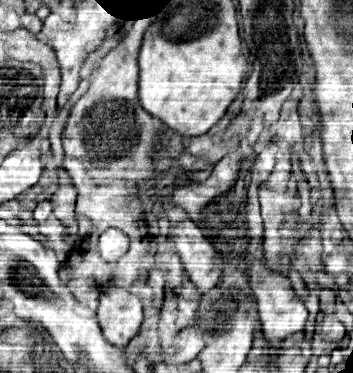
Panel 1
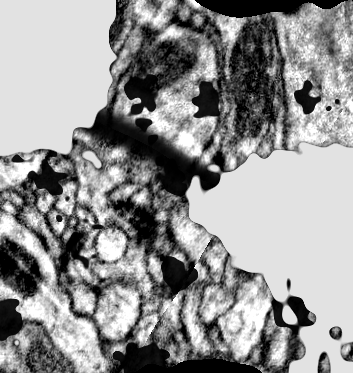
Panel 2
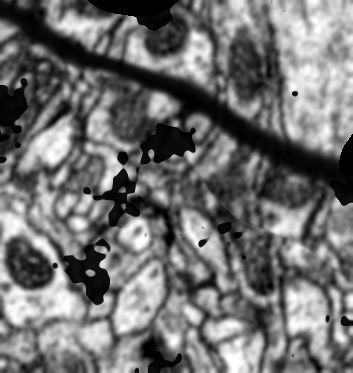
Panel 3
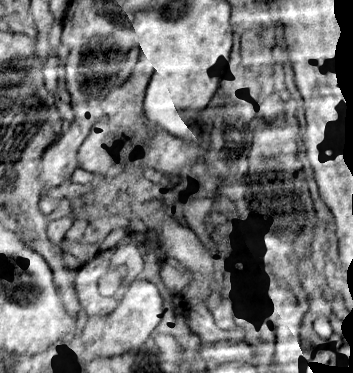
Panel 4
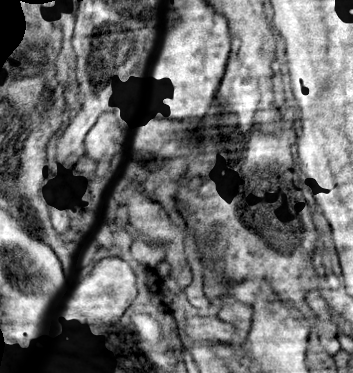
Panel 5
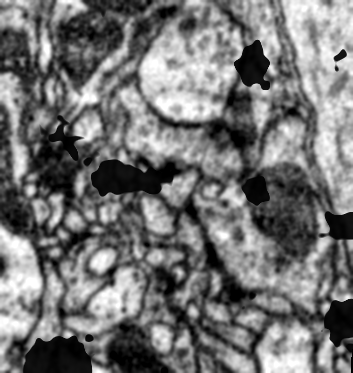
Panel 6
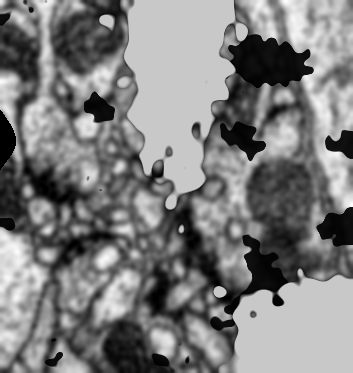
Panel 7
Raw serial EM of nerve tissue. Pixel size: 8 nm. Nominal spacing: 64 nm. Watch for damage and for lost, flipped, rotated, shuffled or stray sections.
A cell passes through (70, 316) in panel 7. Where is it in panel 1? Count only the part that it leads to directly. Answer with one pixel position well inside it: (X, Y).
(119, 312)

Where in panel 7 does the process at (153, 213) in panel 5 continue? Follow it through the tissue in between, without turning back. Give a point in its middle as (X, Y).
(151, 208)

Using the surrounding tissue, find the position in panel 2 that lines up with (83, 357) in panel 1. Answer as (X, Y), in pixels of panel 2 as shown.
(80, 357)

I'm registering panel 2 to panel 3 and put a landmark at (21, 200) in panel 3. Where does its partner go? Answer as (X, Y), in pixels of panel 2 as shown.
(5, 195)

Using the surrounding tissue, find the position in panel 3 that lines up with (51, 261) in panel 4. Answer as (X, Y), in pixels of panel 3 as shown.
(56, 241)

